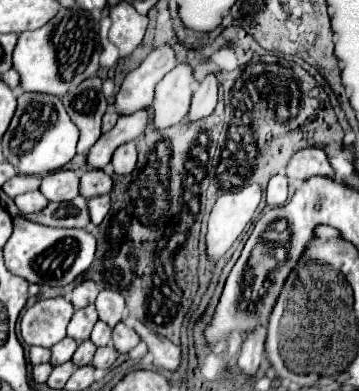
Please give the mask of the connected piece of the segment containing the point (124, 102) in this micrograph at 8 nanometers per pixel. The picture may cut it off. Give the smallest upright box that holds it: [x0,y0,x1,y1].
[114,46,176,116]

